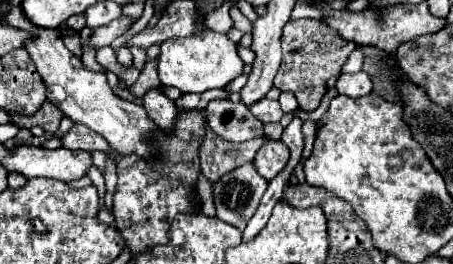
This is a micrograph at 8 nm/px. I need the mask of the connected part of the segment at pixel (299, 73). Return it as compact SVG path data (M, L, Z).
M288 20L282 30L282 64L274 78L274 86L284 92L294 92L298 104L304 112L318 108L322 96L326 94L326 80L338 76L342 64L348 60L350 52L356 48L354 42L344 40L328 28L322 20Z

